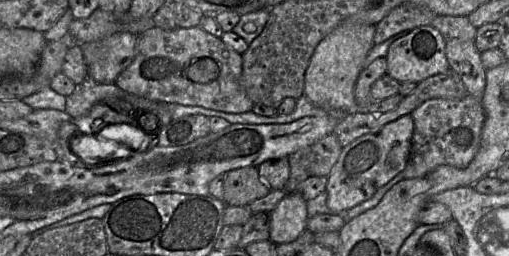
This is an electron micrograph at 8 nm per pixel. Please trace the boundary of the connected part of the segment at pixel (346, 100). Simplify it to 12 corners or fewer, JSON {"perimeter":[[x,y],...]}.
{"perimeter":[[345,21],[316,47],[304,95],[353,113],[375,25]]}

